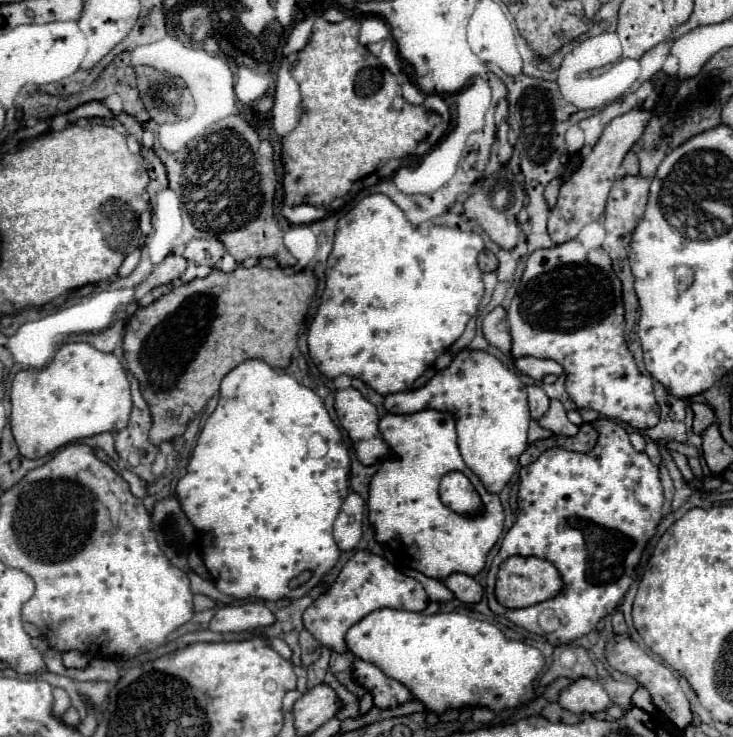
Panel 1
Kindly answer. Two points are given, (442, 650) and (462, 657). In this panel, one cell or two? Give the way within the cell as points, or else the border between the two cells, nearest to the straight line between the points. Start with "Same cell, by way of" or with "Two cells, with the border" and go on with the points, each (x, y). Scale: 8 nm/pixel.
Same cell, by way of (452, 654)

